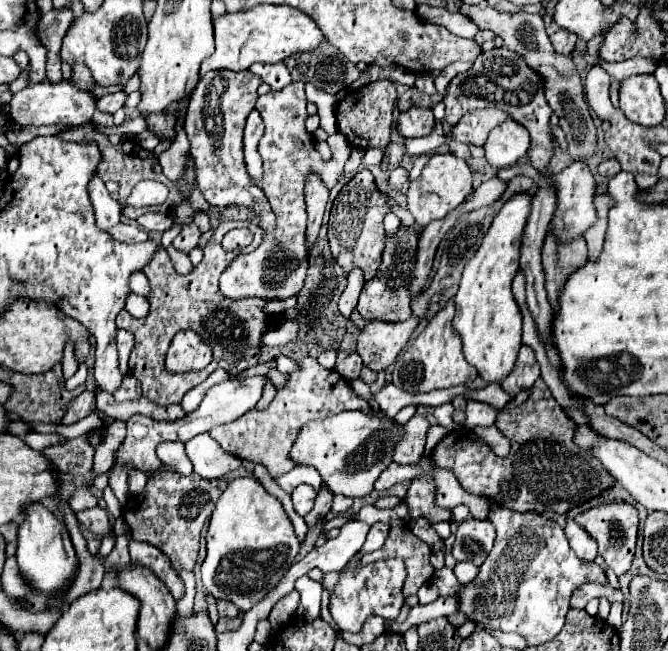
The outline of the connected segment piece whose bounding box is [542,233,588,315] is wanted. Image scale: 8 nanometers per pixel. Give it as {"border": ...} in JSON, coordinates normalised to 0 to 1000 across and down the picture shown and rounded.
{"border":[[[823,358],[817,361],[817,373],[811,382],[811,407],[817,419],[820,462],[826,469],[829,484],[835,484],[838,478],[838,450],[847,438],[847,429],[853,425],[853,419],[874,410],[877,401],[877,370],[871,364],[859,367],[850,376],[832,376],[829,364]]]}

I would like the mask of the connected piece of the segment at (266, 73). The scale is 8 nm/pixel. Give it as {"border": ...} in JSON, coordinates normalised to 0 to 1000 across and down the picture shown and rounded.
{"border":[[[383,97],[383,100],[374,103],[374,109],[380,115],[389,115],[389,121],[395,127],[401,127],[407,134],[407,140],[419,140],[428,131],[437,127],[434,109],[428,106],[425,97],[407,97],[407,100],[401,100],[401,97]]]}

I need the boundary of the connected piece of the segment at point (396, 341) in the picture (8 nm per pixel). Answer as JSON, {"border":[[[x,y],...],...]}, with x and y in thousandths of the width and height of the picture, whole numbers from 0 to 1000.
{"border":[[[620,484],[602,496],[554,493],[536,518],[536,542],[545,561],[551,561],[557,570],[587,561],[596,542],[611,530],[626,496],[629,490]]]}

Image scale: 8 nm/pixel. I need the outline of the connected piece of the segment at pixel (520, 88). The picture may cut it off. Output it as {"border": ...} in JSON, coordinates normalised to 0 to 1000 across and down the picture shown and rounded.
{"border":[[[746,72],[737,78],[725,78],[716,84],[713,97],[695,109],[686,112],[674,127],[665,143],[665,161],[668,161],[668,186],[674,192],[683,192],[689,180],[698,171],[707,167],[725,167],[725,164],[743,164],[751,171],[760,171],[769,186],[784,192],[796,210],[796,226],[790,232],[793,250],[802,260],[814,260],[823,238],[826,238],[826,223],[823,223],[823,177],[826,167],[817,158],[814,149],[814,121],[799,109],[775,81]]]}

